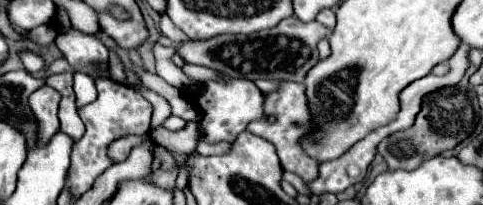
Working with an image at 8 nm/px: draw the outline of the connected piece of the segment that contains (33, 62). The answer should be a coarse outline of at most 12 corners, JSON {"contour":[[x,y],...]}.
{"contour":[[22,50],[20,57],[25,69],[35,73],[42,69],[44,59],[31,50]]}

